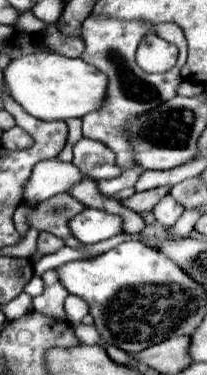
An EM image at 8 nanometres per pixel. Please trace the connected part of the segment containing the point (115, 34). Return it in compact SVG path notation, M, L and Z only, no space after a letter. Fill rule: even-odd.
M90 16L82 24L82 38L86 42L86 50L82 54L82 60L96 66L100 72L104 72L108 76L106 106L96 110L96 112L90 112L88 116L82 118L82 136L106 144L116 154L116 162L118 162L120 168L132 168L134 166L134 150L132 150L130 138L126 134L126 128L142 112L154 110L156 106L160 106L166 100L176 96L176 90L182 84L180 68L186 62L184 32L176 24L158 24L158 26L150 28L142 22L110 20L110 18L104 18L104 16ZM148 32L154 32L156 36L164 38L166 42L178 46L180 54L178 54L178 62L172 70L168 70L164 74L148 74L142 68L138 68L134 54L136 54L136 48L140 44L142 36L146 36Z

